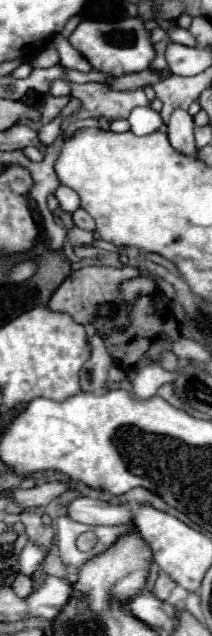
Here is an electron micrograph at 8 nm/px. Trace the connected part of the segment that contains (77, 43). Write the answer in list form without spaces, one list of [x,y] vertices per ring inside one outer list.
[[[127,17],[119,21],[119,27],[103,21],[81,21],[77,29],[69,35],[69,43],[91,63],[93,69],[107,75],[125,75],[143,71],[155,59],[155,49],[151,43],[151,31],[139,17]]]

